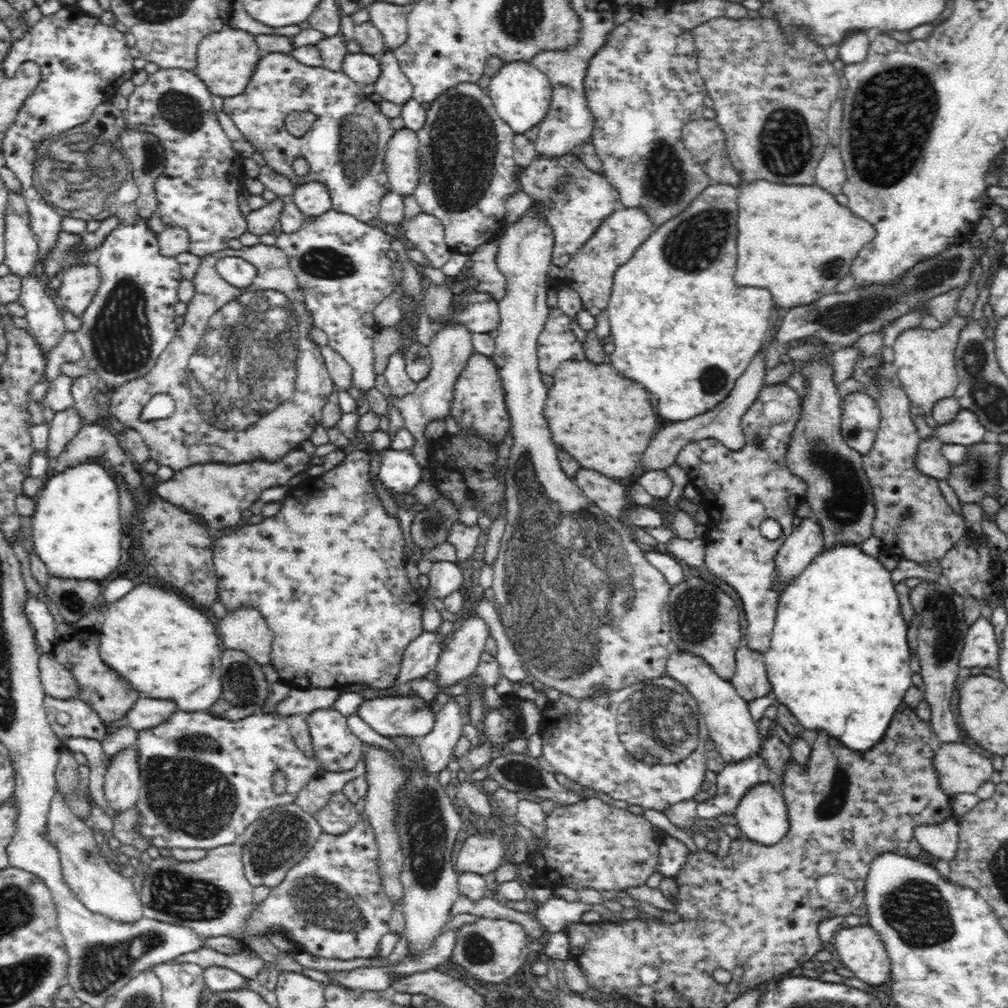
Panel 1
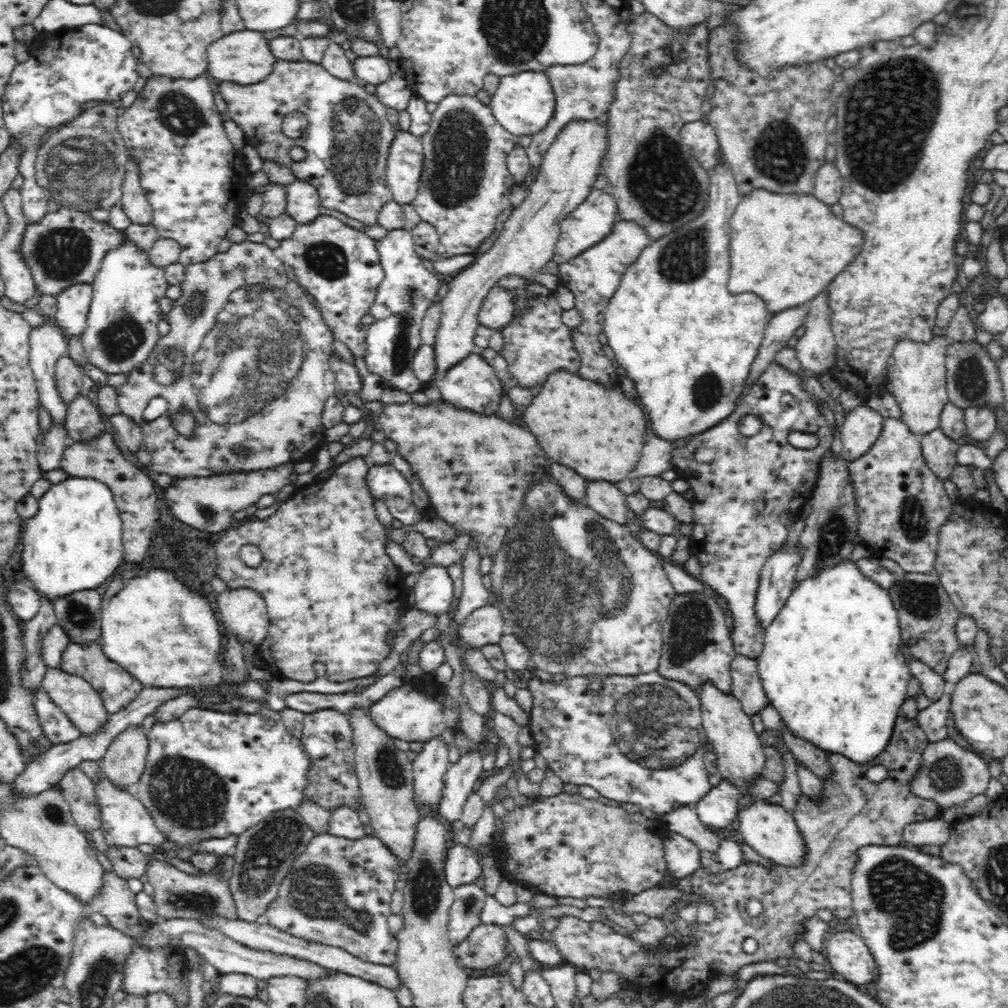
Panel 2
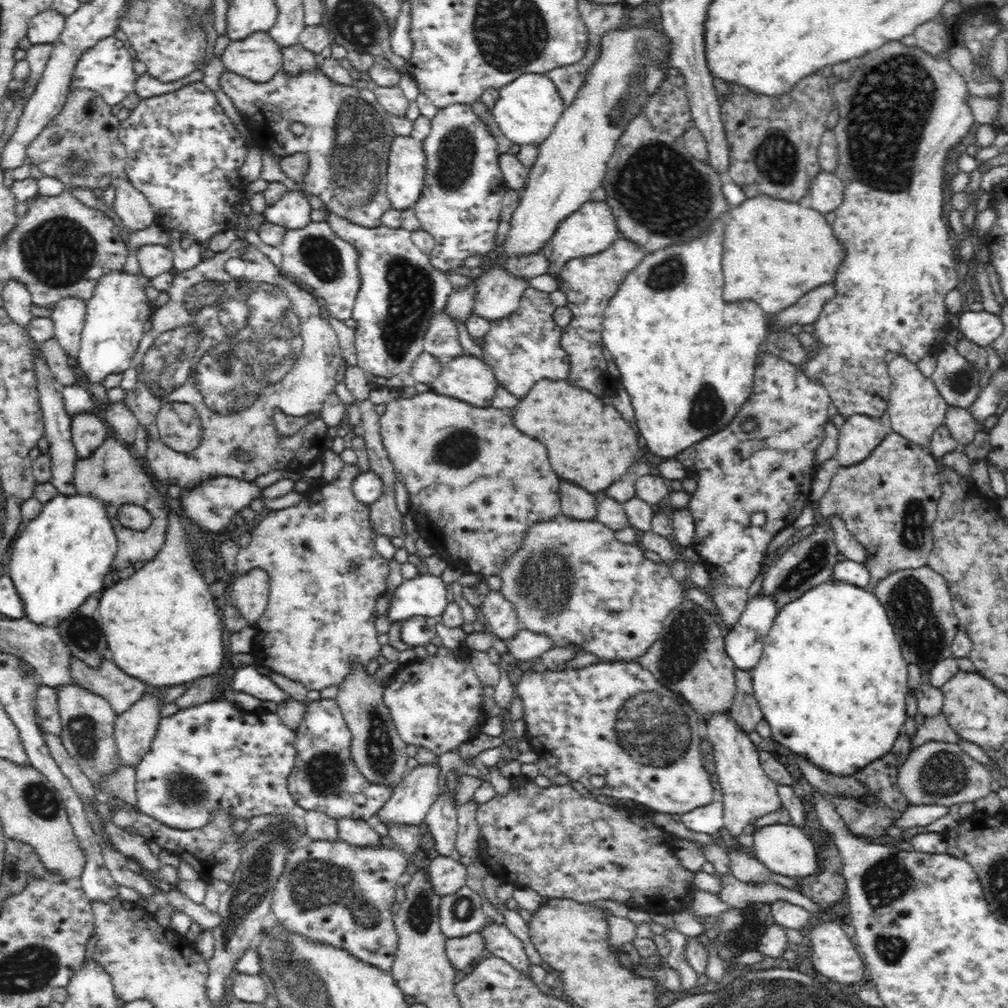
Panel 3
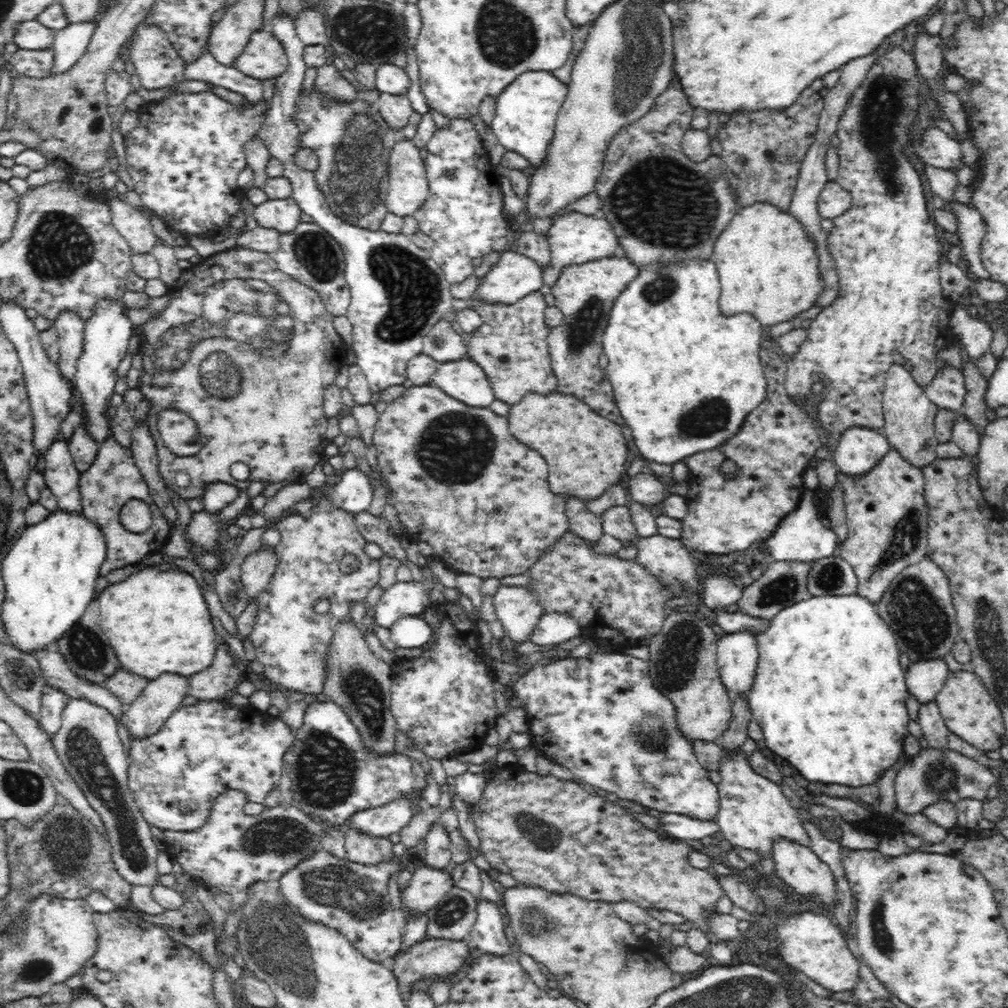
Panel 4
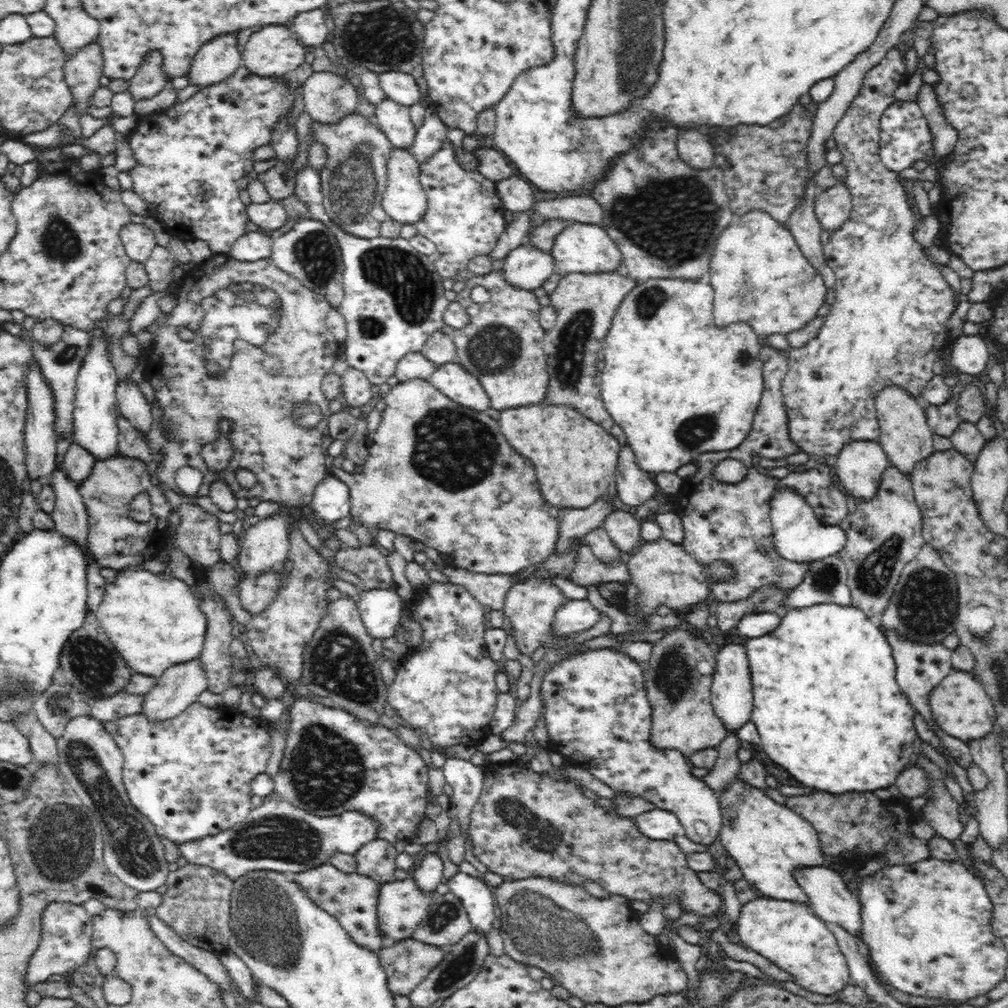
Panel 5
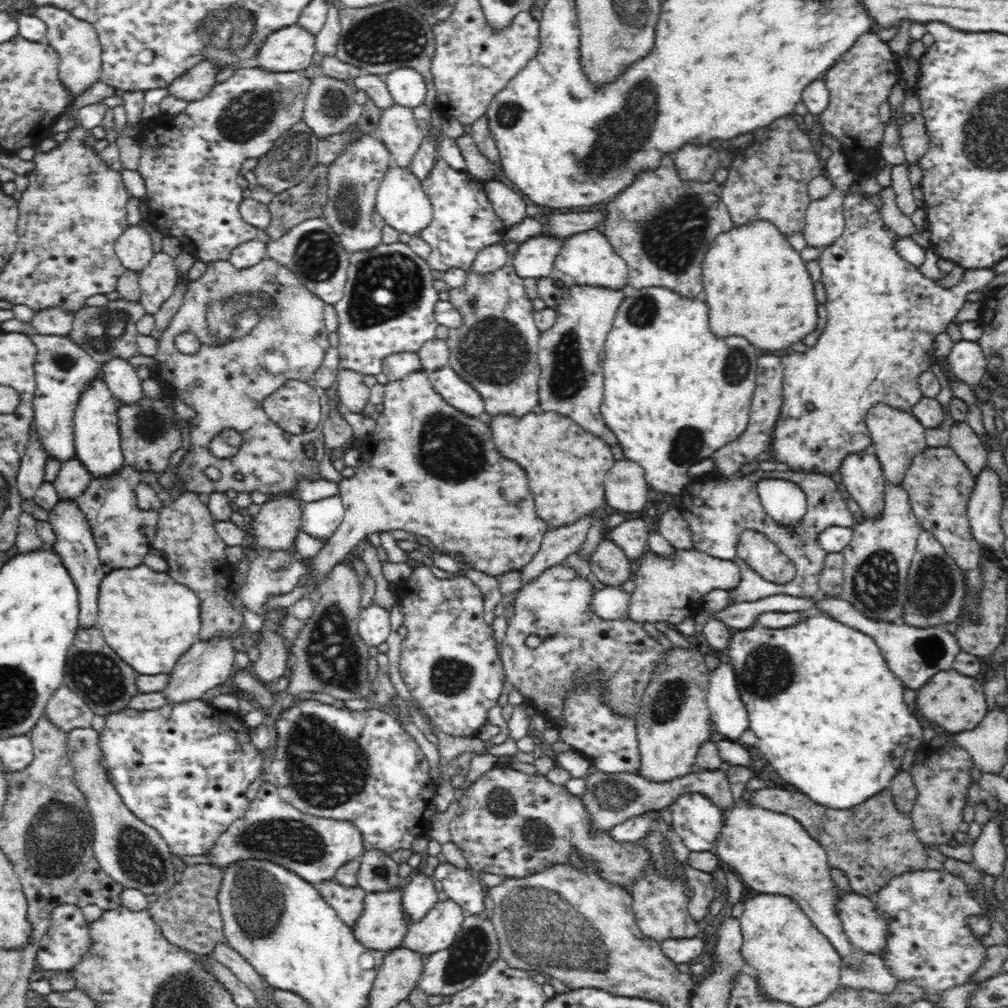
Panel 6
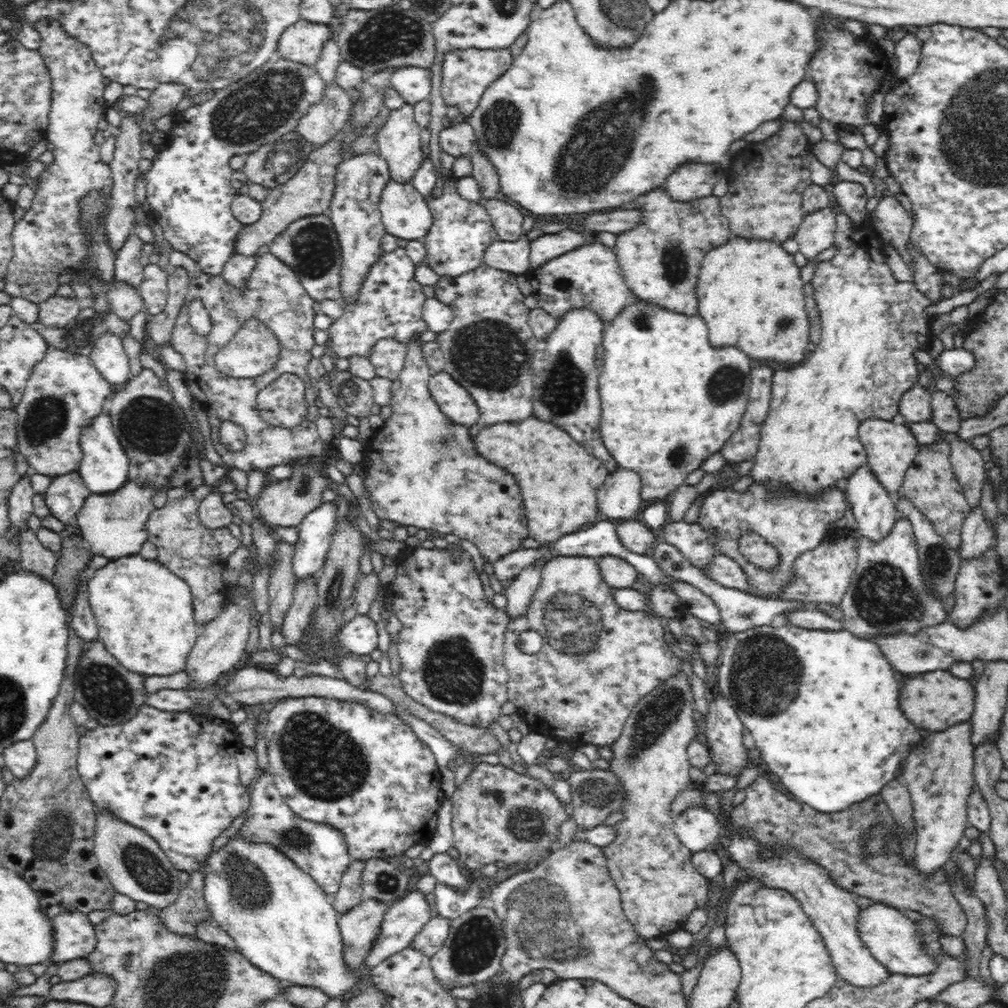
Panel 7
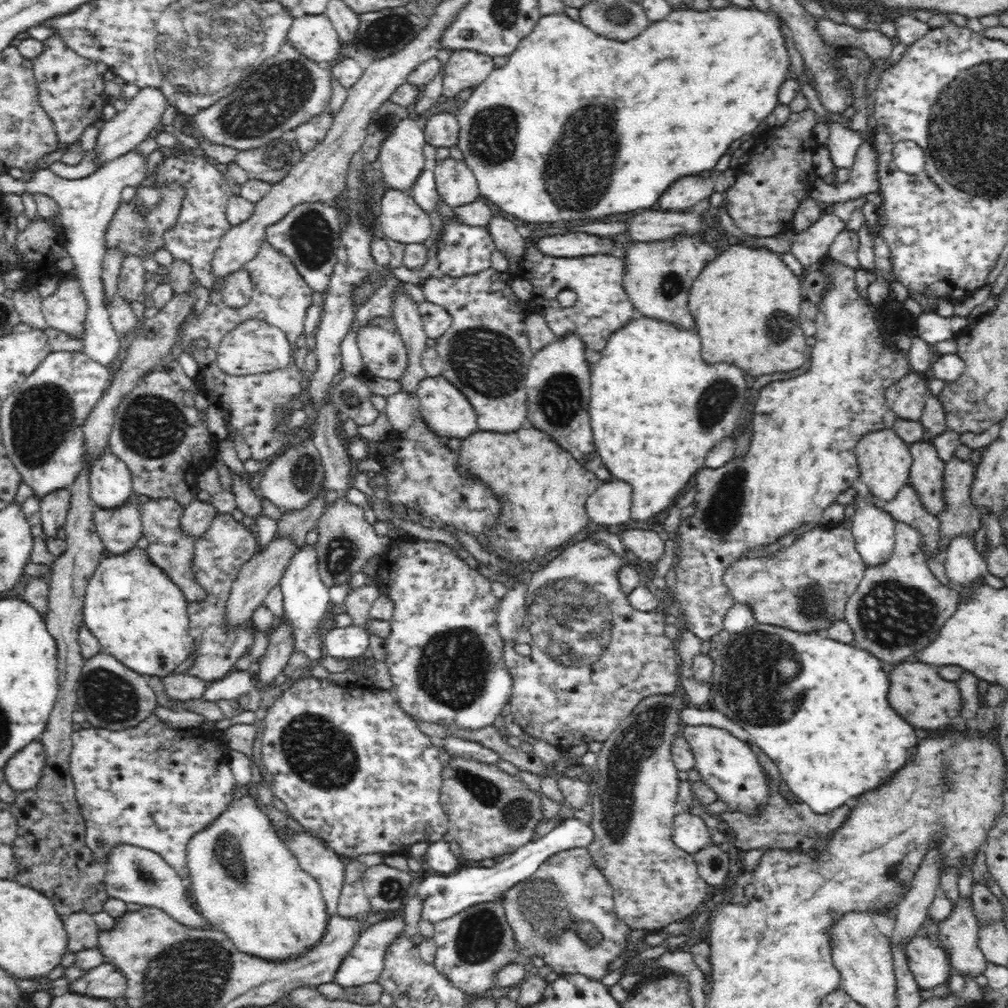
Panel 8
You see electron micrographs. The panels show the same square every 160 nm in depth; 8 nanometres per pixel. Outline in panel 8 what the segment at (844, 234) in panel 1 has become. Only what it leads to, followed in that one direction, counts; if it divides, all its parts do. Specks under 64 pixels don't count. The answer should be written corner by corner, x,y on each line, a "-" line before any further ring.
728,245
722,251
726,251
724,256
720,256
714,262
708,261
703,266
689,294
689,311
695,320
694,328
699,336
702,336
702,356
706,360
712,360
710,363
734,360
733,364
736,364
738,360
738,364
742,364
742,369
746,368
745,374
755,378
776,373
794,373
810,356
810,348
804,342
800,324
798,322
786,324
792,320
766,320
766,318
774,314
784,314
784,316
800,314
800,280
788,270
788,266
784,266
780,253
748,250
746,245

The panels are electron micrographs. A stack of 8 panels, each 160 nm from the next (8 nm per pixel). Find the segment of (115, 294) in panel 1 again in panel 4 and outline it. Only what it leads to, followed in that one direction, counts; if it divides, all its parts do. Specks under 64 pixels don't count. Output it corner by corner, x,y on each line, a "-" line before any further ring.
100,297
95,302
91,316
85,320
83,350
77,360
77,372
72,387
78,390
82,400
83,426
94,441
102,444
111,437
111,426
105,413
110,407
110,399
115,394
117,374
122,360
129,359
129,340
134,336
134,323
128,315
128,308
120,299

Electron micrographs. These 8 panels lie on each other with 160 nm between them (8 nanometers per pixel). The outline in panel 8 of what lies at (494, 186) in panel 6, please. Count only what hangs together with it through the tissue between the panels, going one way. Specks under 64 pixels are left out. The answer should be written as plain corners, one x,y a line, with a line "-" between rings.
493,216
488,226
495,242
495,250
508,259
509,271
516,269
525,252
524,238
516,229
517,225
509,217

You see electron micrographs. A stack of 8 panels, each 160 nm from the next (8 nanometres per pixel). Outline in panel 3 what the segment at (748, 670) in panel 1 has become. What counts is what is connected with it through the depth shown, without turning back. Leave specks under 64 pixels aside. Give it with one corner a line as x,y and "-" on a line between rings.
734,670
735,699
729,708
734,720
741,725
746,733
754,731
754,727
763,718
763,712
758,706
753,694
753,682
748,670

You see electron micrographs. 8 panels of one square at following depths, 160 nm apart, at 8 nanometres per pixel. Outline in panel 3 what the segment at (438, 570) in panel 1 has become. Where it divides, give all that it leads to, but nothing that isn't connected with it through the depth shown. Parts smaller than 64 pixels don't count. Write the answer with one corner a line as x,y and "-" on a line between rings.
424,572
408,578
397,586
392,600
385,605
390,622
403,621
411,616
440,618
448,604
448,584
440,576

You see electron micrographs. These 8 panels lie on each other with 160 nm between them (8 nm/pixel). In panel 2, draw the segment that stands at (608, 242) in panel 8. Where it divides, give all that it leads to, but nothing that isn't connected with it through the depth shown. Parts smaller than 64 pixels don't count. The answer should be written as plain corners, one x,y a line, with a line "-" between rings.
497,284
489,290
482,302
482,308
478,312
480,324
495,329
510,324
511,312
513,311
511,292

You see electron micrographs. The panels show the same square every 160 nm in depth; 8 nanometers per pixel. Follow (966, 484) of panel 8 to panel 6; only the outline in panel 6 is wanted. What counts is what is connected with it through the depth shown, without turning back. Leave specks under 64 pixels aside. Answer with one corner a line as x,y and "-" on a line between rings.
964,421
956,422
949,433
949,447
966,463
974,477
986,464
987,450
974,430

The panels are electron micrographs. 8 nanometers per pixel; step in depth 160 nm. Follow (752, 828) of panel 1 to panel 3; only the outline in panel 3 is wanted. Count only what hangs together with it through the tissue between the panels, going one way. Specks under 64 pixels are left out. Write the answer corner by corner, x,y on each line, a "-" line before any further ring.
773,823
758,828
754,832
753,856
756,856
756,859
766,868
769,868
772,873
787,876
791,879
808,877
816,872
816,866
818,865
816,852
814,842
810,841
810,837
798,825

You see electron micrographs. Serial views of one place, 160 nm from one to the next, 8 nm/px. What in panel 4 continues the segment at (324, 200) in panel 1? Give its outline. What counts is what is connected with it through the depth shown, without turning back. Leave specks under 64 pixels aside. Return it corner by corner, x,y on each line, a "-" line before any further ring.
268,199
266,202
254,207
253,215
262,228
274,228
280,233
292,232
300,224
301,208
293,199

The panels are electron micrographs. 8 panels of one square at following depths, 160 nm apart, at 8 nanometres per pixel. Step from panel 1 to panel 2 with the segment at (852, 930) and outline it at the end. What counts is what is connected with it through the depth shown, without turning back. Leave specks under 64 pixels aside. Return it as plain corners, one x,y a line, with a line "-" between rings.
836,931
826,938
823,952
827,969
848,983
865,985
879,974
877,962
859,934

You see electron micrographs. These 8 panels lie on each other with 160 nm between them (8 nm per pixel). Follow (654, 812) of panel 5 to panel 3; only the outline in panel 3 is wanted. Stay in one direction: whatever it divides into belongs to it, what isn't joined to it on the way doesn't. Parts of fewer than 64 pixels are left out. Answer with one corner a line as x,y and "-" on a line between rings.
717,797
706,806
698,806
690,812
681,814
679,820
694,832
702,832
702,834
715,834
723,828
723,806
720,798

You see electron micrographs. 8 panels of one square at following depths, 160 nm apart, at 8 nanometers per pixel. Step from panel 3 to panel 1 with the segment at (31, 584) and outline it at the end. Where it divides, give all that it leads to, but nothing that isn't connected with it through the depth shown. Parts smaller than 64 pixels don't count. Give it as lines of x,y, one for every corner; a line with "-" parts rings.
82,462
70,465
58,473
51,473
35,500
33,524
33,550
46,565
49,576
72,578
74,580
99,581
110,576
119,568
122,559
123,525
120,520
118,488
108,471
96,462

